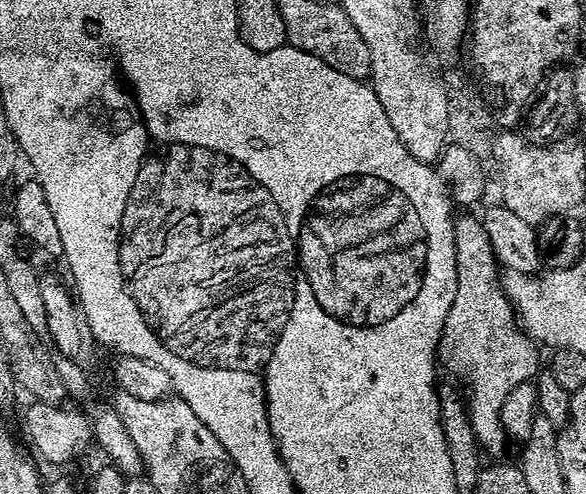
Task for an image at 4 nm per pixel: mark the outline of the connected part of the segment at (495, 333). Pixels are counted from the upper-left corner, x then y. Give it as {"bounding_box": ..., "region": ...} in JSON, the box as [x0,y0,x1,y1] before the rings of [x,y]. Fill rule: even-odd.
{"bounding_box":[437,214,539,457],"region":[[[459,214],[454,221],[454,244],[456,245],[456,297],[452,297],[452,305],[448,309],[448,317],[444,317],[444,329],[438,342],[437,358],[454,375],[459,375],[466,382],[464,402],[466,412],[472,425],[472,433],[478,439],[479,448],[488,450],[498,457],[508,444],[508,436],[504,425],[500,421],[500,409],[504,397],[516,385],[533,380],[539,374],[538,351],[539,344],[535,343],[522,330],[515,314],[510,298],[502,290],[500,282],[500,264],[495,259],[492,245],[489,243],[488,233],[482,225],[482,220],[476,214]]]}

